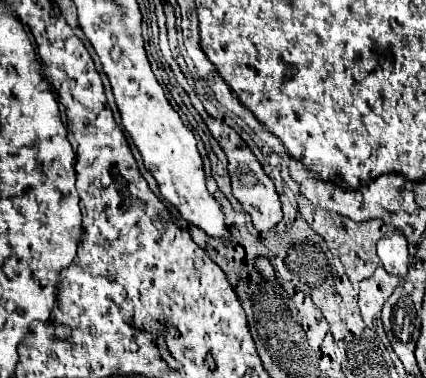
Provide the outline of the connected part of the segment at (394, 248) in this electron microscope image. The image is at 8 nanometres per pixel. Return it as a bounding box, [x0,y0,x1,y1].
[378,229,408,279]

